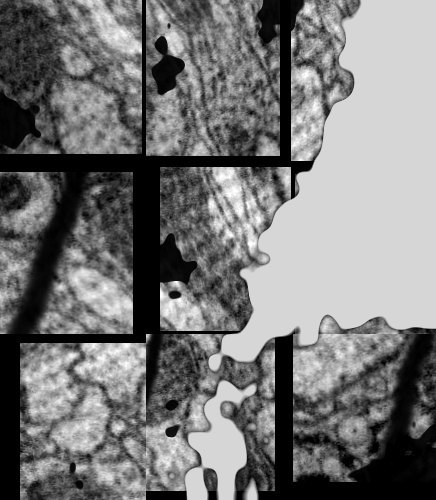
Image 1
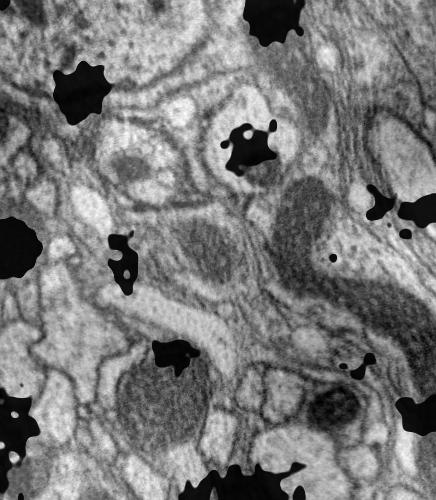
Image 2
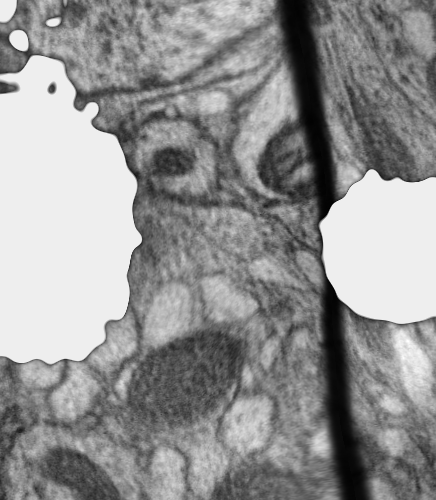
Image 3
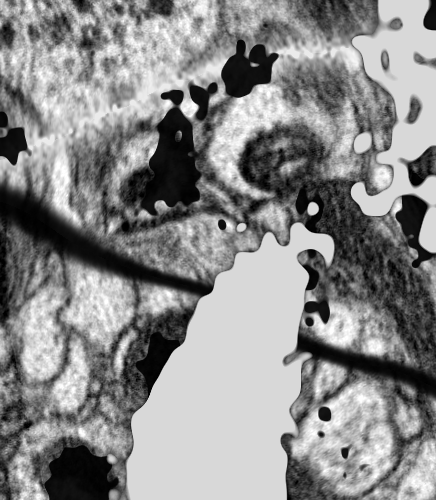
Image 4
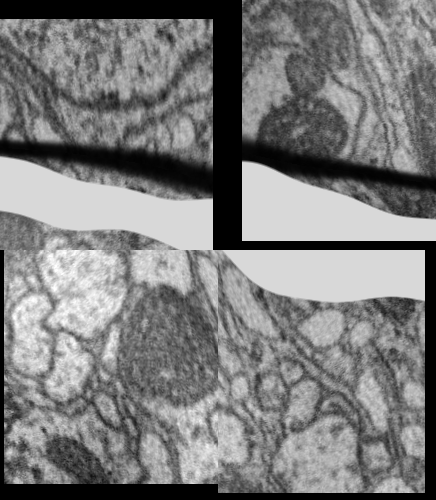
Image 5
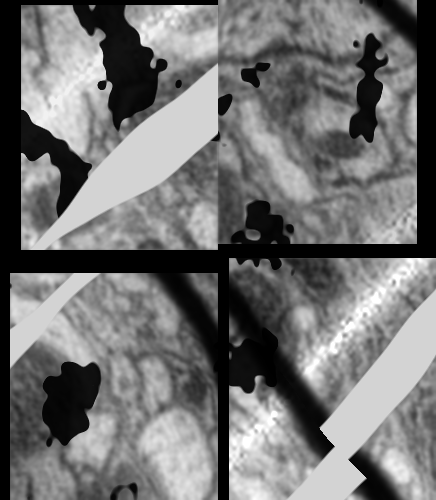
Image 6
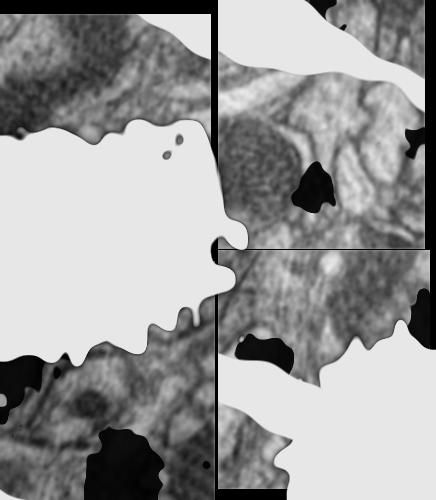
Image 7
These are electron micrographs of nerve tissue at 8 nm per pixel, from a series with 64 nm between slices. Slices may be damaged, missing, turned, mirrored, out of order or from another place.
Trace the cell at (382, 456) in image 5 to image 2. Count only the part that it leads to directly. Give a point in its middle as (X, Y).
(360, 461)

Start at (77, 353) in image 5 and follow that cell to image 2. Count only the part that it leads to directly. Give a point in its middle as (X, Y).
(54, 422)

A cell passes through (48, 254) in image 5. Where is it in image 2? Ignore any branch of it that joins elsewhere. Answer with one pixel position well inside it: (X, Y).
(78, 336)

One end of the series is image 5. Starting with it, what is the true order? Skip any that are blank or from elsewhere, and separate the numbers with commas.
5, 3, 4, 1, 6, 7, 2

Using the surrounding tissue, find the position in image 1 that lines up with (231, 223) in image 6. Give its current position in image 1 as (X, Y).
(47, 69)

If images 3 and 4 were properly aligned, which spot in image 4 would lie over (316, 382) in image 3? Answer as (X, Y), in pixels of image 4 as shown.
(310, 378)

